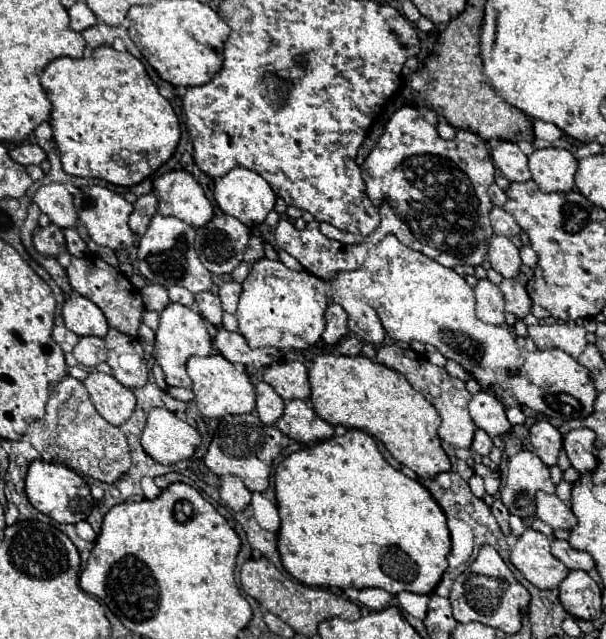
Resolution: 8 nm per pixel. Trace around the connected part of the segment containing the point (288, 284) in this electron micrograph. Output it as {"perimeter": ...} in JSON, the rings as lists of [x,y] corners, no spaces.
{"perimeter":[[[260,258],[250,266],[250,274],[244,282],[244,290],[238,302],[238,332],[246,338],[252,348],[294,348],[302,350],[314,344],[324,332],[324,312],[330,300],[326,294],[326,284],[318,276],[306,270],[286,268],[278,260]]]}

